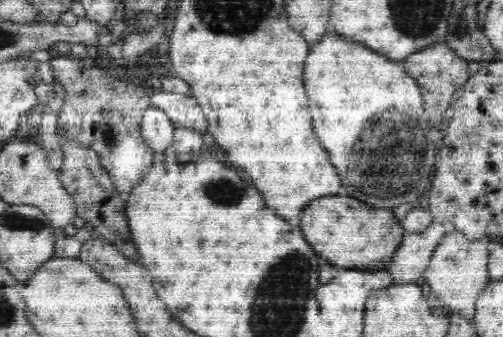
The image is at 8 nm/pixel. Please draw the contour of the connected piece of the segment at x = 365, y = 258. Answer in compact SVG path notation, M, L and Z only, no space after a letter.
M326 195L310 201L300 219L306 241L328 264L340 270L388 270L406 232L392 210L373 208L356 198L340 195Z

